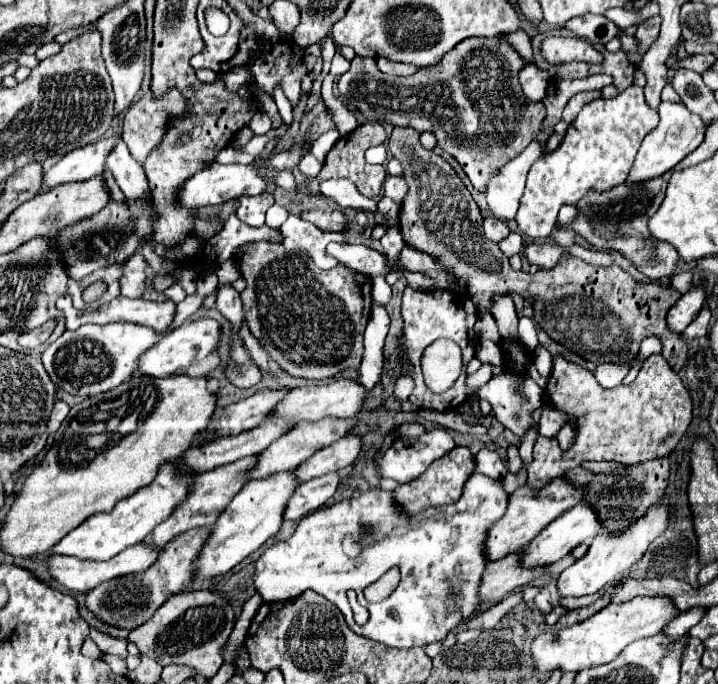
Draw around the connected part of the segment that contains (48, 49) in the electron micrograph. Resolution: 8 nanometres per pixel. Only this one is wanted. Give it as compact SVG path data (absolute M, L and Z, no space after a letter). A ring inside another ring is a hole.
M51 41L51 43L45 43L41 49L37 49L37 57L39 59L47 59L47 57L51 57L51 55L57 55L61 51L61 43L57 43L57 41Z

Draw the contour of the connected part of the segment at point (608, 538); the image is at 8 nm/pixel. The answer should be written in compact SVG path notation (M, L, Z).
M663 499L661 505L655 505L653 509L649 509L649 513L645 517L641 517L635 525L631 525L625 533L621 535L597 535L593 539L593 543L589 545L587 553L575 561L571 567L567 567L561 575L559 575L559 581L557 581L557 591L561 597L585 597L585 595L593 595L597 591L601 591L605 585L613 583L621 573L629 571L631 565L635 565L645 549L649 547L649 543L661 535L661 531L665 531L665 525L669 523L669 517L667 517L667 499Z

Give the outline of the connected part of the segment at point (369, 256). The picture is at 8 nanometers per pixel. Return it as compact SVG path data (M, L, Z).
M329 243L327 253L335 255L335 259L359 273L369 275L371 279L379 275L387 275L387 259L379 251L365 247L365 245L341 245L341 243Z

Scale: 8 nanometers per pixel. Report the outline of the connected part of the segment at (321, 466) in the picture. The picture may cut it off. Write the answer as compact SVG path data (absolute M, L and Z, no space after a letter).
M347 435L339 441L335 441L333 445L319 449L317 453L313 453L313 457L303 461L295 469L295 477L299 483L305 483L305 481L321 477L325 473L339 471L339 469L351 465L359 451L361 451L361 437L359 435Z

